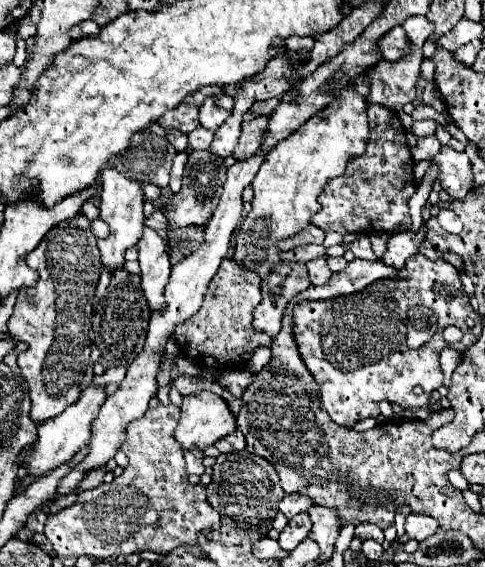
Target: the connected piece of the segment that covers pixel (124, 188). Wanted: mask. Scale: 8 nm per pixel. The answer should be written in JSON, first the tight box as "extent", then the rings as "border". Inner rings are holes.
{"extent":[97,165,145,271],"border":[[[105,165],[101,171],[101,205],[99,205],[99,217],[109,225],[111,235],[107,239],[97,239],[99,251],[101,251],[101,261],[109,271],[115,271],[115,267],[123,267],[125,265],[125,249],[137,245],[137,239],[143,233],[143,203],[145,203],[145,195],[143,195],[143,183],[133,181],[129,177],[125,177],[115,165]]]}

